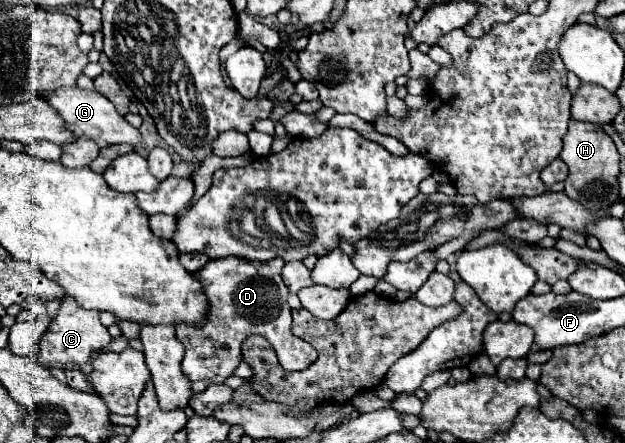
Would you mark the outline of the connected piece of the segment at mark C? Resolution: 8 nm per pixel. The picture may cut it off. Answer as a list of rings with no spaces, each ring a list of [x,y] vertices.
[[[66,296],[60,304],[58,316],[52,320],[52,324],[48,326],[48,330],[42,336],[40,362],[42,364],[58,362],[58,364],[62,364],[62,368],[66,368],[66,364],[70,364],[70,362],[74,362],[76,366],[82,366],[84,362],[88,362],[92,358],[92,354],[96,350],[102,350],[104,346],[108,346],[110,340],[112,340],[112,336],[108,334],[108,328],[102,326],[102,322],[100,322],[100,312],[84,310],[74,302],[74,298]]]

